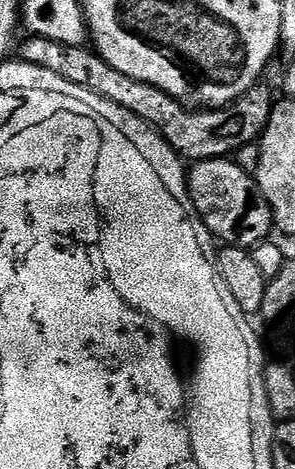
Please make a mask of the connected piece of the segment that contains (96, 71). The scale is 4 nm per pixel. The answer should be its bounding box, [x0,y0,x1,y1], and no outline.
[19,36,275,161]

